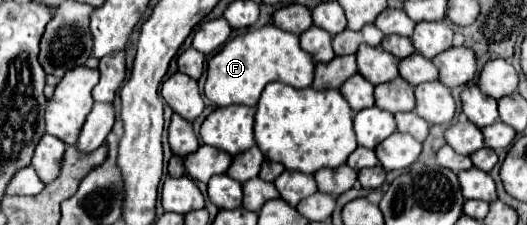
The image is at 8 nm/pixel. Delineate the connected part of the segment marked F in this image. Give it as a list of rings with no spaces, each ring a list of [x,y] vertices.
[[[265,25],[261,29],[251,29],[245,35],[237,35],[233,37],[209,63],[207,63],[207,83],[205,83],[205,97],[215,103],[217,107],[229,107],[229,105],[247,105],[247,107],[255,107],[259,101],[261,91],[265,89],[267,83],[271,81],[281,81],[287,83],[291,87],[297,89],[305,89],[311,85],[313,81],[313,69],[315,69],[315,61],[309,53],[305,53],[299,47],[299,37],[293,33],[287,33],[275,25]]]

